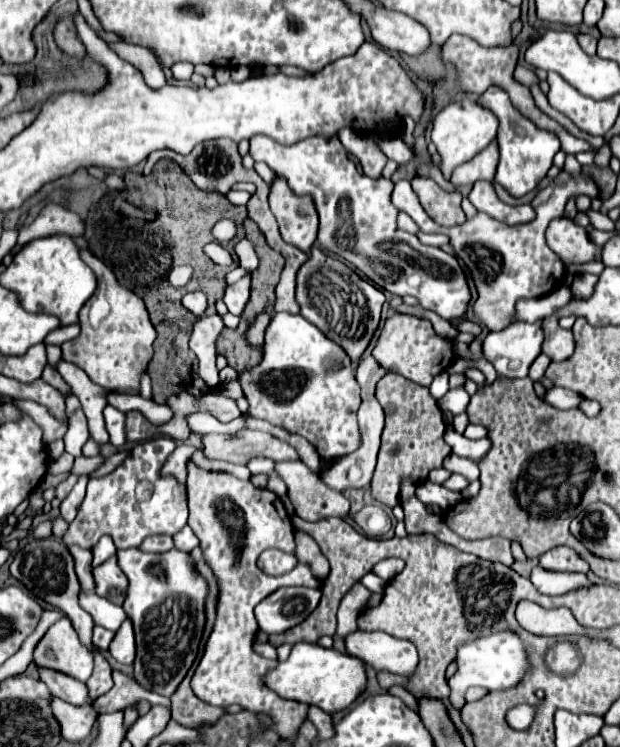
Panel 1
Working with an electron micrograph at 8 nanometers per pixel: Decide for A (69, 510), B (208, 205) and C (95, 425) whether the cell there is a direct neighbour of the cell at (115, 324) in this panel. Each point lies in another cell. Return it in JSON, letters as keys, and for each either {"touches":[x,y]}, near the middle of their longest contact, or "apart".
{"A":"apart","B":{"touches":[135,294]},"C":{"touches":[87,375]}}

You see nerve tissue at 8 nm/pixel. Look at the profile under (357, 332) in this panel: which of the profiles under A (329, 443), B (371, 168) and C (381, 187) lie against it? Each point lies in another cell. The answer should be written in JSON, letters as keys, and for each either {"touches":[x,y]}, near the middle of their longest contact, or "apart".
{"A":{"touches":[327,336]},"B":"apart","C":{"touches":[324,250]}}

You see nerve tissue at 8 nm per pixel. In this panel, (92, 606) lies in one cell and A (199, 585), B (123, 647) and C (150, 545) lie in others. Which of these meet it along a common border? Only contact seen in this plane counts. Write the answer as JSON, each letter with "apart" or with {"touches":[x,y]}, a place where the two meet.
{"A":{"touches":[124,611]},"B":{"touches":[120,624]},"C":"apart"}

